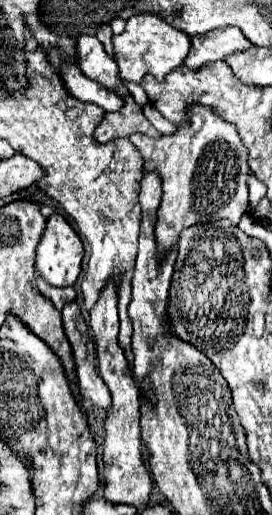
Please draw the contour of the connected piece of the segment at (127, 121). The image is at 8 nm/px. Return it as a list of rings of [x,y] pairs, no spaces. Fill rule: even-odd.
[[[115,87],[111,89],[117,95],[121,95],[121,99],[125,101],[125,105],[119,111],[113,113],[105,113],[103,121],[97,125],[95,129],[95,139],[99,143],[109,143],[115,137],[129,137],[131,133],[153,133],[151,123],[145,123],[145,115],[143,109],[133,101],[133,97],[129,95],[129,91],[125,87]],[[147,125],[147,127],[145,127]]]

